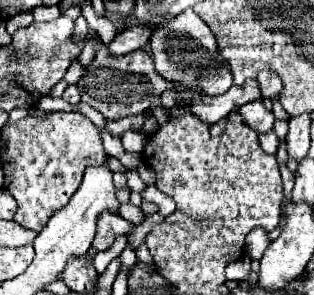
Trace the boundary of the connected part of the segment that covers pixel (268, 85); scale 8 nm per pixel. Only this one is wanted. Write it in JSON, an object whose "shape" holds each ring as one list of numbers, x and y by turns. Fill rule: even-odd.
{"shape":[[259,72,257,80,259,80,259,88,261,88,263,98,267,98,271,102,277,102,281,98,283,84,279,78,275,78,275,72]]}

